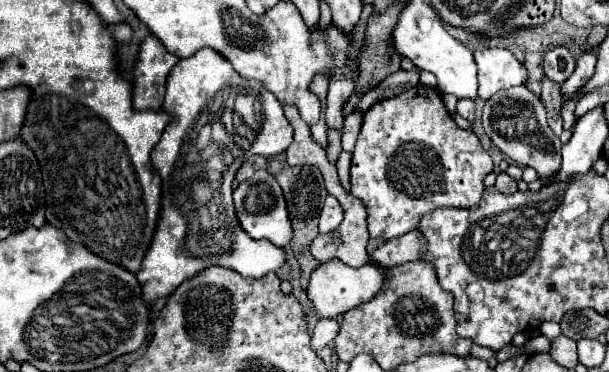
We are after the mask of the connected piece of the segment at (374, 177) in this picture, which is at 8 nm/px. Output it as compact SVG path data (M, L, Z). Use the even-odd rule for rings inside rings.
M417 85L413 91L397 95L395 99L385 99L365 111L361 135L353 151L351 163L351 193L367 205L367 225L369 235L379 241L389 241L403 233L417 229L421 215L443 207L467 209L479 203L485 189L483 179L493 171L491 155L481 147L473 131L455 125L453 117L447 113L441 95L431 89Z

